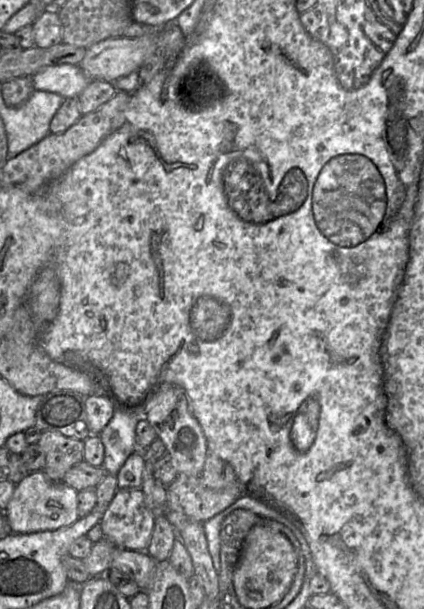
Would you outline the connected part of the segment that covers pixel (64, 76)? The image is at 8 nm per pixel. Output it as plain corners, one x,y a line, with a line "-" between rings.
75,64
48,66
32,77
35,90
48,91
66,98
78,98
89,84
82,69

